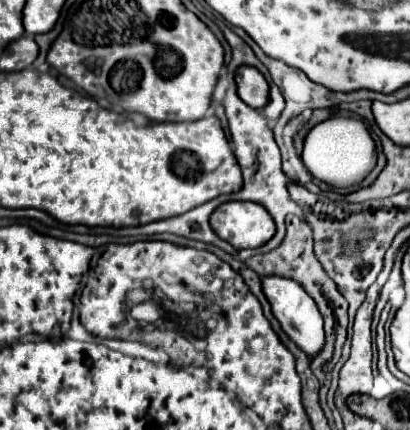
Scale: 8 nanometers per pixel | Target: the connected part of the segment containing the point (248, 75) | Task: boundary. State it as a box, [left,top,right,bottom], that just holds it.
[237,66,269,108]

